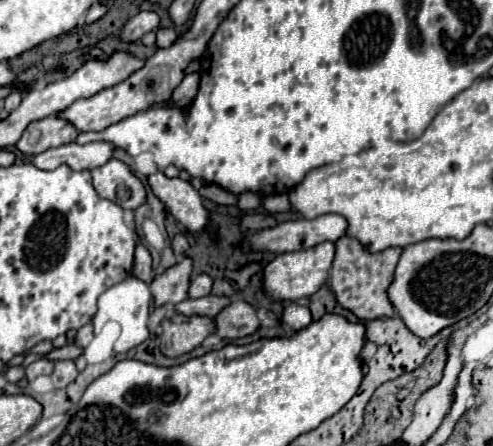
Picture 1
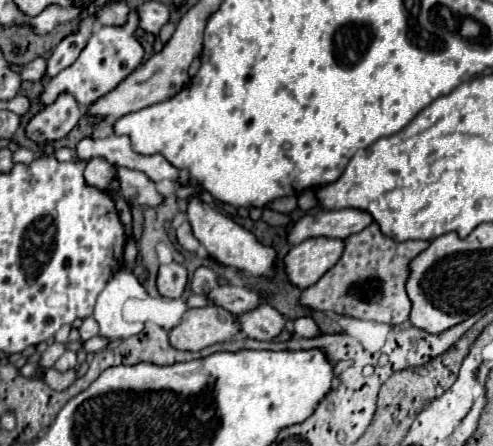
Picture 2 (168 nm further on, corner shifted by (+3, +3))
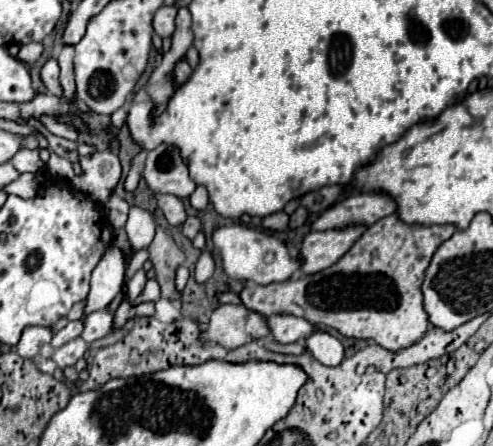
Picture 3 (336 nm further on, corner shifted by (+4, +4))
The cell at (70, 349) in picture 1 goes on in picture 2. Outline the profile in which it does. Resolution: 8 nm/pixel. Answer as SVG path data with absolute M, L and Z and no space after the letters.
M94 336L94 338L90 338L90 340L86 340L86 342L82 344L82 350L90 354L90 352L98 352L98 350L102 350L106 344L108 344L108 338Z

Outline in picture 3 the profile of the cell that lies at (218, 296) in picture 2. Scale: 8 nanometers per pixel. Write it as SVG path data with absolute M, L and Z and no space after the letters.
M397 213L371 225L355 245L331 267L303 275L295 281L271 285L247 285L241 293L251 311L271 315L295 315L315 325L337 329L345 337L375 339L387 351L401 351L419 343L431 329L423 309L421 283L437 247L455 233L453 225L407 225Z

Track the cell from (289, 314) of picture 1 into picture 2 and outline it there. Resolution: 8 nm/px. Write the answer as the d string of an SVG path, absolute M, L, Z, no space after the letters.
M302 316L302 318L294 320L294 332L300 334L300 336L310 338L310 336L318 334L318 326L316 326L316 322L310 316Z

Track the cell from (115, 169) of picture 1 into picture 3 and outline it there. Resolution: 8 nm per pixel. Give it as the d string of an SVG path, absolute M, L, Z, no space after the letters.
M157 195L157 203L159 203L161 211L165 213L169 225L181 227L185 223L187 211L185 211L185 205L179 197L175 197L175 195Z

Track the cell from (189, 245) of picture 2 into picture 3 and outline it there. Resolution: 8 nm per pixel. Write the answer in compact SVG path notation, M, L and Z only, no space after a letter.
M189 217L185 223L183 223L183 233L187 239L193 239L201 229L203 229L203 221L199 217Z

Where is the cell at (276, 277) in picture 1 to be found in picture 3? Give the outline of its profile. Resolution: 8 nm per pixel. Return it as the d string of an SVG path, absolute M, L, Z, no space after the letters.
M349 225L343 229L311 231L301 247L301 269L311 275L331 267L353 247L353 243L363 235L365 229L367 225Z

